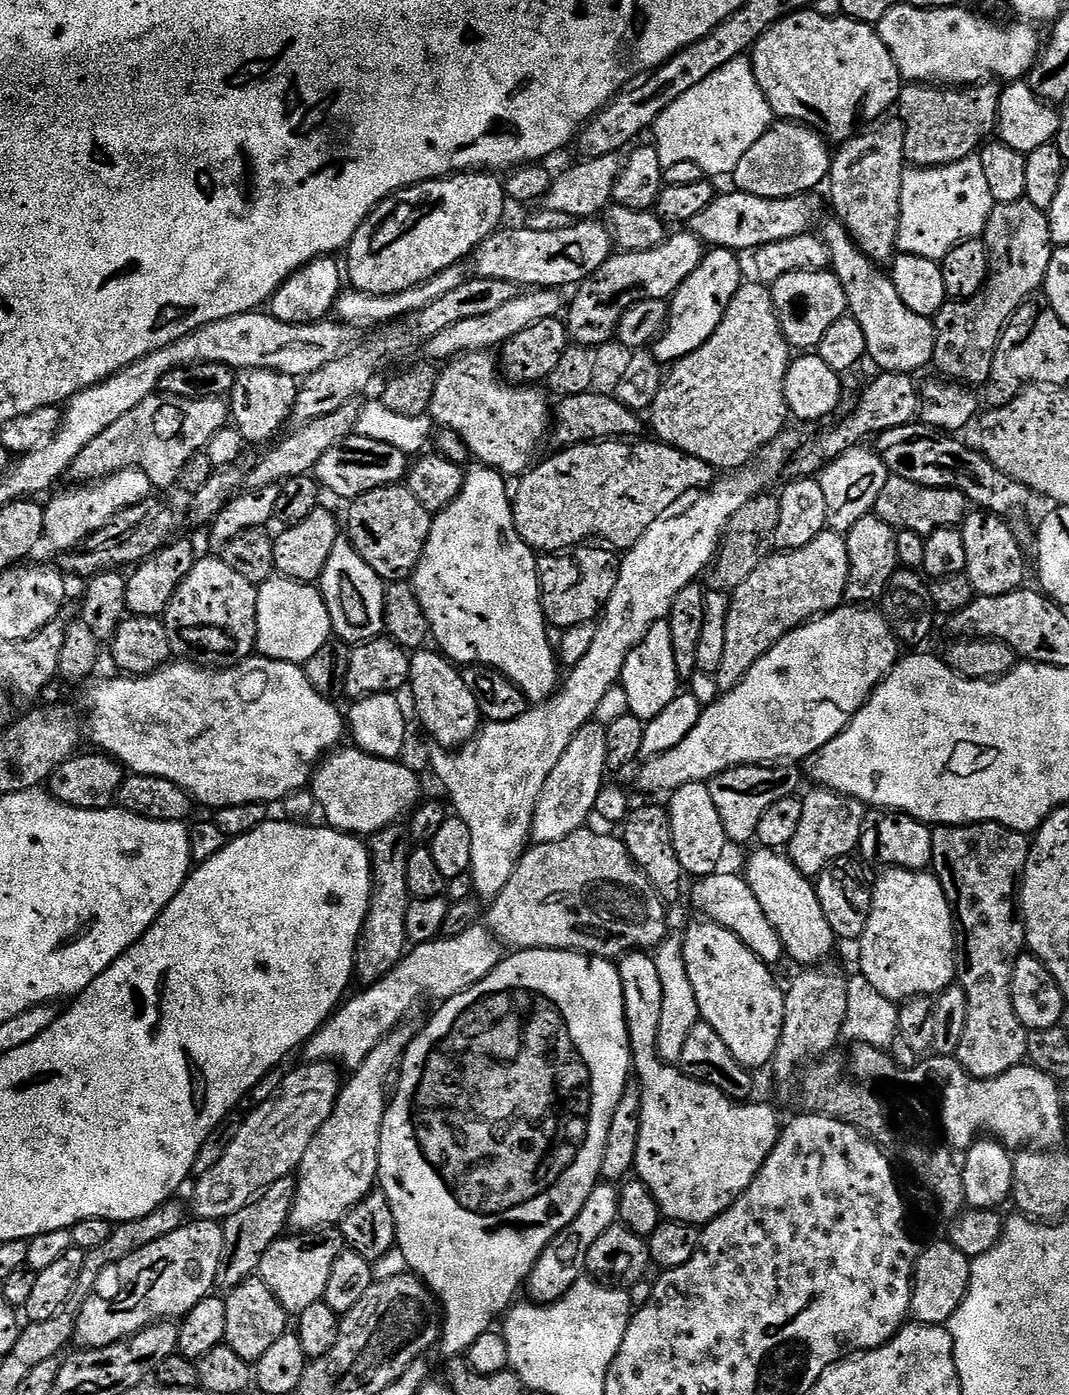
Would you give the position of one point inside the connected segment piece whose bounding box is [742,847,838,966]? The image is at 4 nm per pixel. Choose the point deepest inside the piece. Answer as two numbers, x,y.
789,899

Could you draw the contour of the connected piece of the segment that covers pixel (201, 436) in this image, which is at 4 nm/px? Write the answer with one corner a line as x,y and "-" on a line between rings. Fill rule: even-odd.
157,394
138,402
138,406
134,406
134,410
129,410
124,417
118,418
114,426
102,430
102,434
98,434
98,438
94,438
90,446
85,446
82,454
78,454
78,458
74,458
67,475
76,479
73,481
77,485
87,486
127,468
137,468
146,474
146,478
150,478
153,489
173,487
178,474
182,474
182,466
186,466
186,462
190,462
194,454
205,451
210,438
214,438
214,434
218,434
220,428
229,427
229,424
230,404
227,399
218,396
214,398
178,398

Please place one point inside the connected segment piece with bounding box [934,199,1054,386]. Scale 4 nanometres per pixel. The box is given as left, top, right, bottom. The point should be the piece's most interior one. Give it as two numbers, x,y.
1018,238

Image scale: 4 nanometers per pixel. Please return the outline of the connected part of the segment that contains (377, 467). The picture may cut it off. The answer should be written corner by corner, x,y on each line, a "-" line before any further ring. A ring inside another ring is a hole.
353,434
338,442
338,446
330,446
330,450
322,454
314,475
327,491
329,488
334,495
341,496
344,502
351,502
370,490
401,483
407,477
409,467
409,453
398,450
398,446

